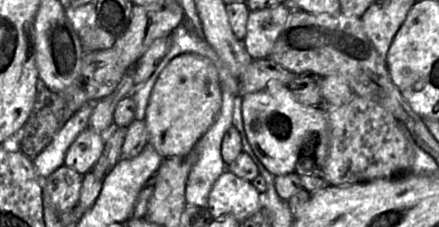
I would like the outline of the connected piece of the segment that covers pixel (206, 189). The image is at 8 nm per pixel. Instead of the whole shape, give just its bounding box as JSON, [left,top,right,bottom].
[186,82,235,208]

